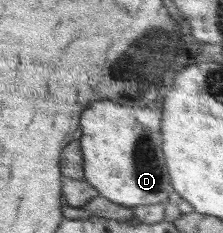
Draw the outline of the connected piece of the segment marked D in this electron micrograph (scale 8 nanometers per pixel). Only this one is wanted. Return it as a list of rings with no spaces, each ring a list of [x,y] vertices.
[[[111,100],[96,102],[84,114],[83,135],[80,144],[83,151],[85,179],[104,198],[136,207],[166,203],[173,192],[162,152],[160,122],[162,110],[156,104],[146,108],[128,108]]]

